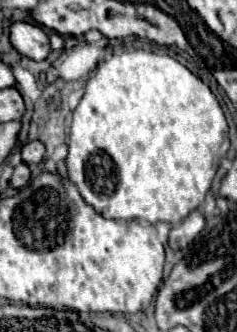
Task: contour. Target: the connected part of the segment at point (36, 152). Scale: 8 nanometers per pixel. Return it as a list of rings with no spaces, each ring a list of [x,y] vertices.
[[[29,141],[23,149],[21,149],[21,157],[27,165],[31,163],[41,163],[45,159],[45,145],[41,141]]]

